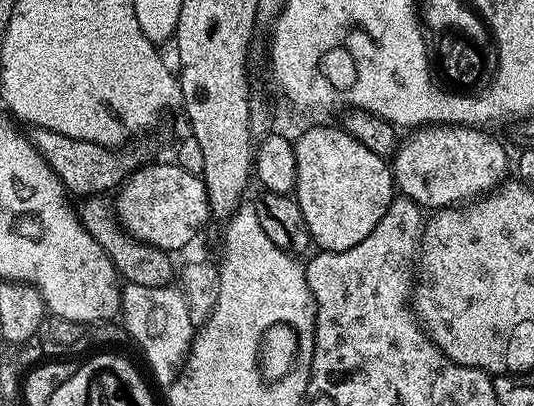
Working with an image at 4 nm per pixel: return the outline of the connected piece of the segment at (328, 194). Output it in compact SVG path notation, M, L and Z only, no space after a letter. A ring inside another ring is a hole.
M342 126L311 127L300 139L296 138L294 144L297 181L293 198L299 203L305 225L309 225L312 244L325 251L344 251L357 245L357 241L365 241L365 237L373 233L377 221L385 217L397 195L395 177L391 174L388 160L373 153L373 149L365 149L365 145L361 145L361 141L354 139Z

